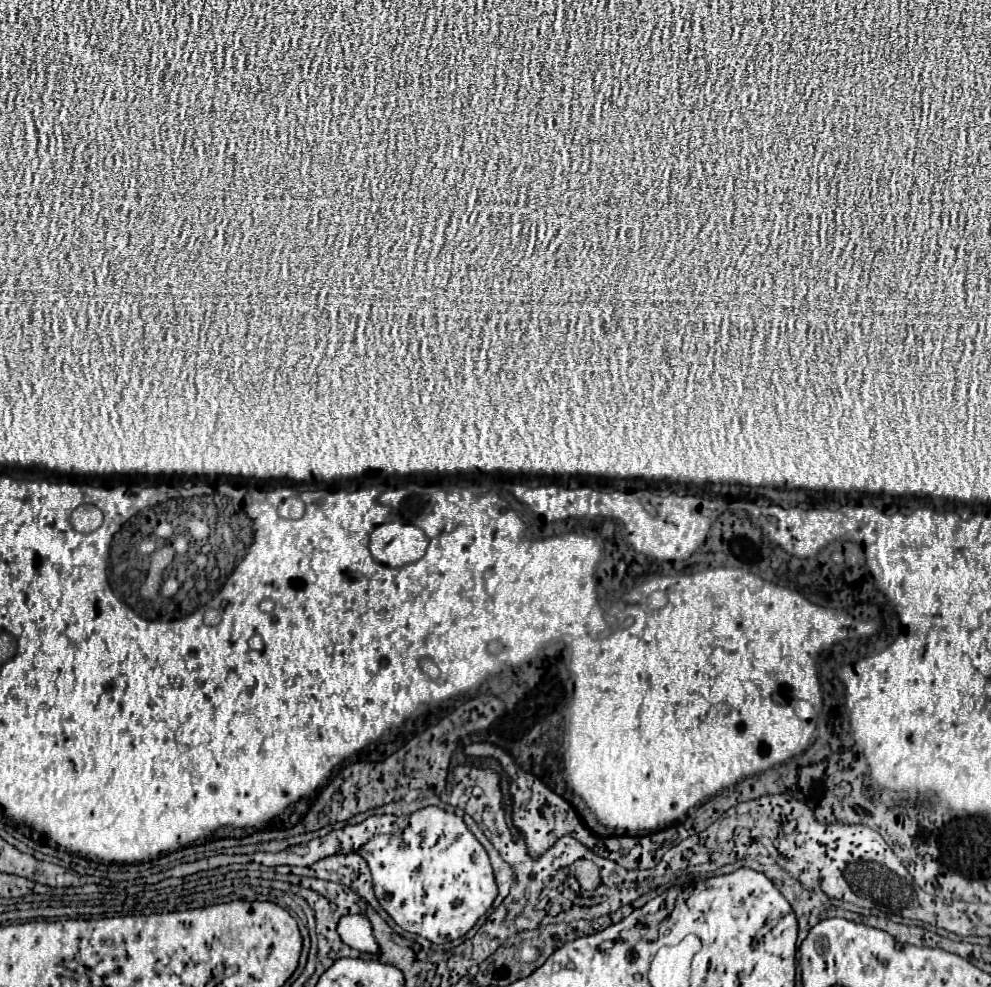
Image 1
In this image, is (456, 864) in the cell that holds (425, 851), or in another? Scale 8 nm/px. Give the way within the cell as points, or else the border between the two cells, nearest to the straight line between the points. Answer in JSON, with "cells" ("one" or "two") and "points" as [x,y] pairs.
{"cells":"one","points":[[429,866]]}

